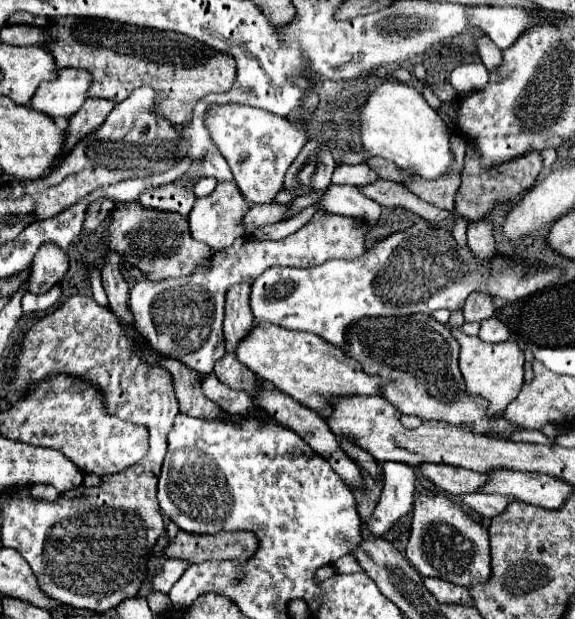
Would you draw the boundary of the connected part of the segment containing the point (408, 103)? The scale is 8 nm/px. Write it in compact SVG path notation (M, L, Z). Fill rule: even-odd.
M387 81L379 85L359 109L361 113L361 141L363 151L355 153L347 163L363 163L369 157L383 157L393 161L403 171L413 171L423 179L437 179L453 165L449 145L449 129L423 95L411 85Z

